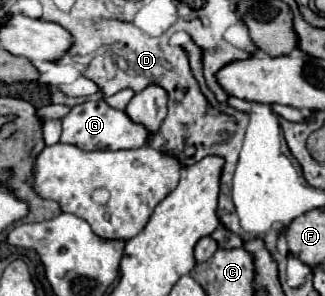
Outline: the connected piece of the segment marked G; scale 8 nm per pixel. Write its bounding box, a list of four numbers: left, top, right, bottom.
[61,99,151,151]

